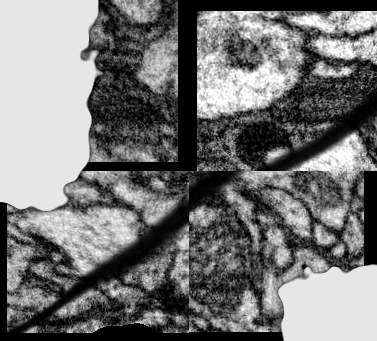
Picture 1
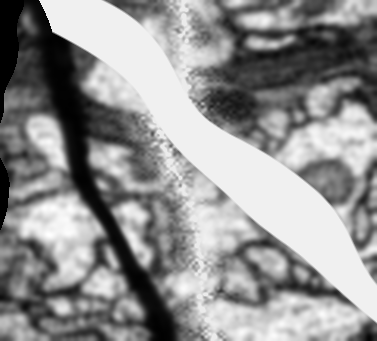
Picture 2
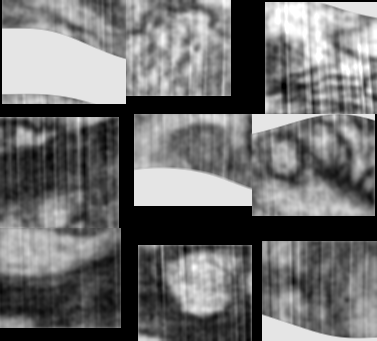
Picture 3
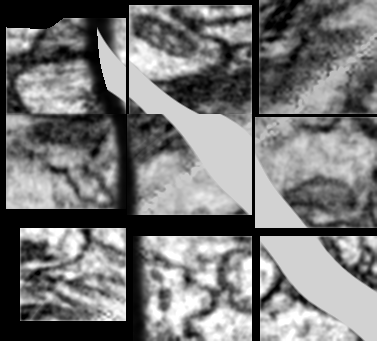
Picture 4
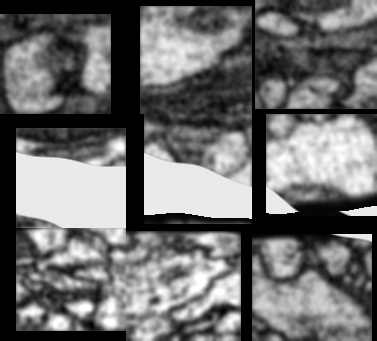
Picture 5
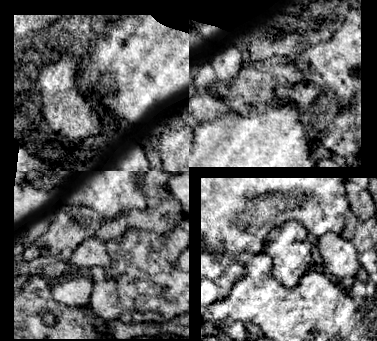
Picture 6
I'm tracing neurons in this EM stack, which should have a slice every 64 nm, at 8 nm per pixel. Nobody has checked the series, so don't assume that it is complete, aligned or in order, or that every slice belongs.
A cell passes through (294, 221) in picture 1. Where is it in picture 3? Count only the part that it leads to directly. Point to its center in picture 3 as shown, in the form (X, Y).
(321, 140)

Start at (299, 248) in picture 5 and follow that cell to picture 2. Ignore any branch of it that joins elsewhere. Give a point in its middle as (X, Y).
(239, 282)

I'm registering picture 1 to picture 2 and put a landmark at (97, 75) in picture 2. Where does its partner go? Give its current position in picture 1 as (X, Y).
(134, 59)

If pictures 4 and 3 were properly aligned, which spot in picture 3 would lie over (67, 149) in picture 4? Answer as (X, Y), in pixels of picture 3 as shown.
(69, 1)

